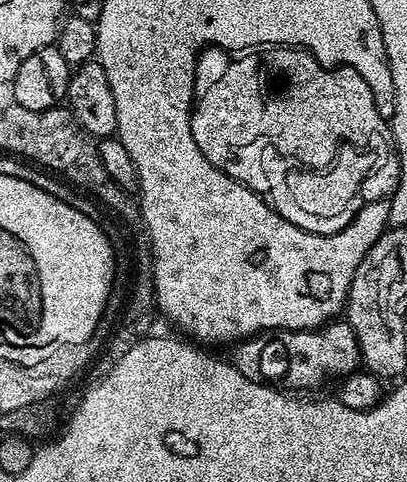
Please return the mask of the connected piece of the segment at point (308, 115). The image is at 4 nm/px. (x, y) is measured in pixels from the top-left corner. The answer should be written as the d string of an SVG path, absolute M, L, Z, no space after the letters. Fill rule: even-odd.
M269 45L264 49L253 49L248 53L241 53L239 65L235 65L233 71L235 71L235 87L237 89L247 87L255 93L259 91L259 95L261 95L259 109L261 111L257 113L255 119L245 119L245 117L241 117L241 111L237 113L237 105L233 105L235 103L233 99L227 101L227 109L223 109L223 113L219 113L219 115L211 115L213 107L205 107L205 105L201 105L199 111L192 111L191 137L195 137L195 145L199 145L199 153L203 153L203 157L207 157L207 161L211 161L211 165L215 165L215 169L227 173L235 181L239 181L247 189L251 189L265 201L268 207L278 211L287 221L291 221L291 225L299 225L299 229L320 235L330 235L336 231L342 231L367 202L366 196L361 196L361 186L368 181L369 174L379 170L388 161L389 155L391 159L391 127L379 113L379 109L375 109L375 97L371 93L371 85L367 85L367 81L363 81L363 77L359 77L359 73L355 73L355 69L324 67L308 51L284 45Z

